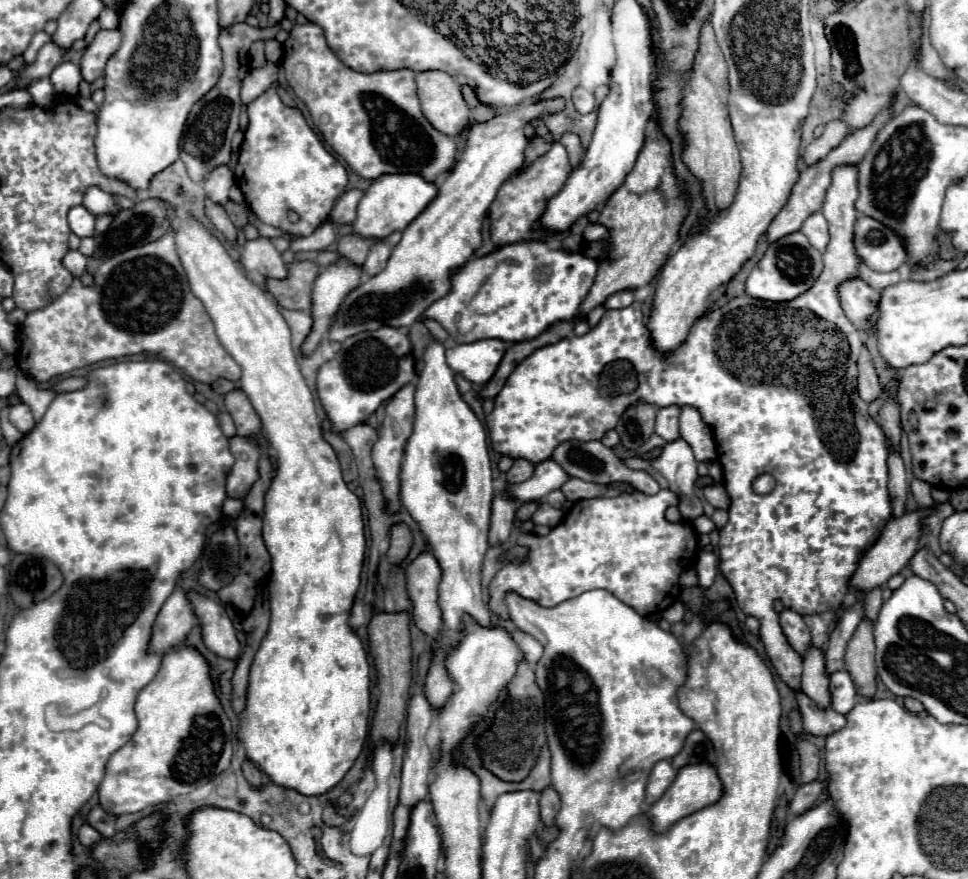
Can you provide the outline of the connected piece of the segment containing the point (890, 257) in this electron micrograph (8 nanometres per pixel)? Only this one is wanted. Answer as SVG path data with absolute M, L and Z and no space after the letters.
M858 217L854 225L854 249L870 269L894 271L906 261L902 239L872 217Z

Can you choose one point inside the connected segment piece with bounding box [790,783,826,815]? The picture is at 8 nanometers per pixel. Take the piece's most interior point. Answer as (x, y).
(806, 796)

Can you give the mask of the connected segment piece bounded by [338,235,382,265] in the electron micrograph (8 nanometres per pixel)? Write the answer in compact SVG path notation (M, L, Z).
M346 235L338 243L338 253L344 255L344 257L350 257L350 261L362 265L366 261L370 247L376 241L382 241L382 239L366 239L366 237L358 237L358 235Z

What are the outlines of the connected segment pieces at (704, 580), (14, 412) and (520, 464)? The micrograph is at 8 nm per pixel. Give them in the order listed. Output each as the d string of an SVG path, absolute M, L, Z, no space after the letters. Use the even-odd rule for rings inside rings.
M702 550L699 554L696 564L696 573L699 579L698 585L703 588L709 588L715 580L718 573L718 557L713 551Z
M24 403L12 405L8 419L10 419L10 423L12 423L18 431L22 431L22 433L32 431L32 427L34 427L34 417L32 417L32 413L30 413L30 407L24 405Z
M518 459L518 461L514 461L514 465L506 473L506 477L508 477L508 483L522 483L522 481L530 479L532 473L534 473L534 465L526 459Z

